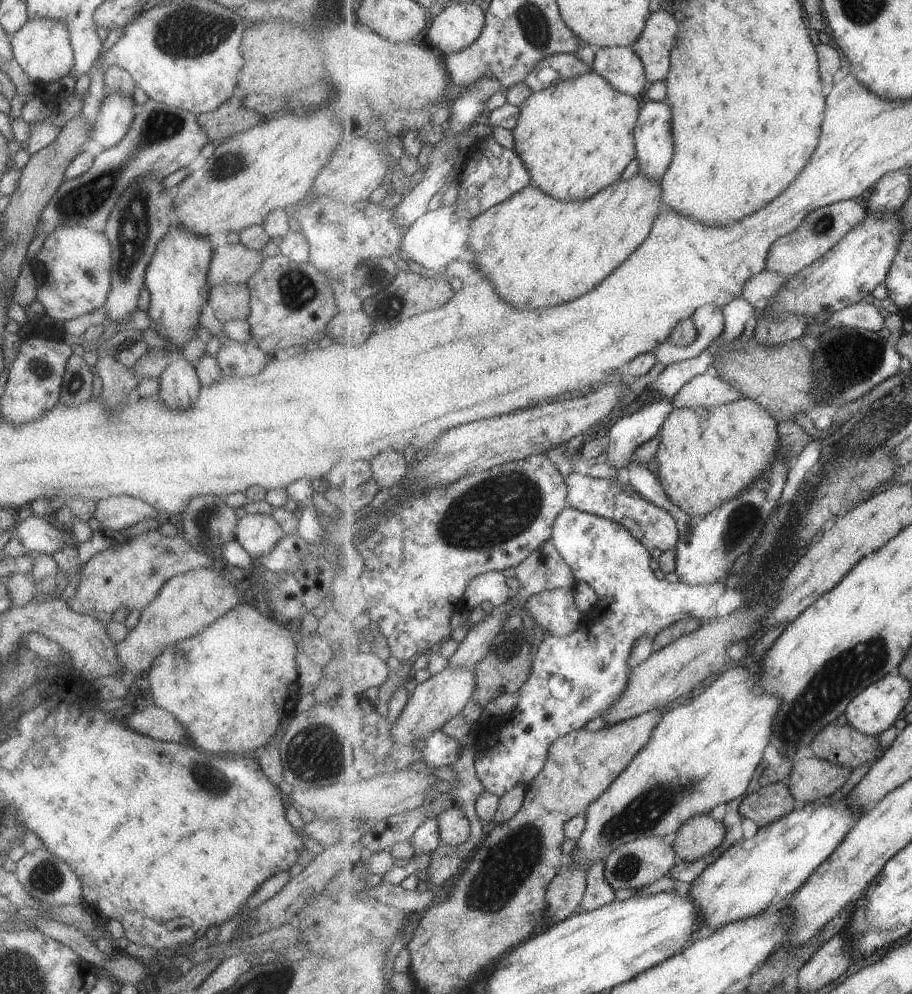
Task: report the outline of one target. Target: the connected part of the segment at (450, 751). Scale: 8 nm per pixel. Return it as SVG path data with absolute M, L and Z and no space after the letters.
M443 730L433 732L422 741L425 745L421 749L421 761L425 762L430 770L449 766L459 756L459 742L455 742L447 734L443 734Z

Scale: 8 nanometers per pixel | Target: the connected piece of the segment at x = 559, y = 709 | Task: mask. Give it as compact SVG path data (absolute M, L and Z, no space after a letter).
M566 507L554 523L554 532L552 533L552 538L554 539L554 544L558 547L559 552L567 560L567 563L571 566L574 573L575 582L589 584L599 598L599 606L595 610L591 610L588 614L585 614L583 618L583 624L579 624L579 629L573 632L571 635L565 637L559 637L557 635L547 635L539 644L539 648L535 654L534 667L530 678L527 683L519 690L520 695L516 703L515 708L507 715L503 715L500 718L491 718L482 723L482 728L484 730L489 730L485 732L485 740L481 738L481 744L487 746L485 750L479 750L475 752L474 767L478 779L481 781L485 790L489 793L495 794L500 798L503 797L507 791L511 791L517 784L525 783L529 784L538 775L539 772L543 771L545 764L547 763L549 752L551 746L561 738L568 736L571 732L576 732L577 730L583 729L586 724L589 724L591 720L595 720L598 716L604 716L605 712L614 708L627 693L627 688L629 687L633 668L629 667L629 657L637 640L643 638L643 636L653 636L654 638L659 635L659 632L666 630L678 621L693 618L693 619L703 619L706 618L707 621L713 619L717 616L717 604L719 604L719 598L725 594L727 590L727 584L724 583L711 583L710 585L689 585L681 582L667 582L666 580L657 580L655 578L655 572L651 570L651 554L649 554L649 549L642 544L641 541L636 540L635 536L620 523L616 521L596 516L592 513L585 513L581 510Z

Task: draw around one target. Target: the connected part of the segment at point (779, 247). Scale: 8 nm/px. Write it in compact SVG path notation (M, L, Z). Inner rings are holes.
M843 200L833 205L812 211L807 219L794 231L779 238L770 251L768 270L795 276L827 255L845 236L866 219L868 209L857 200Z

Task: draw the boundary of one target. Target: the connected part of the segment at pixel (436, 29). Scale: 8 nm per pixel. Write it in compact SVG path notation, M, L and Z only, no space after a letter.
M458 1L433 18L428 37L432 48L449 56L470 49L485 27L486 12L475 4Z

